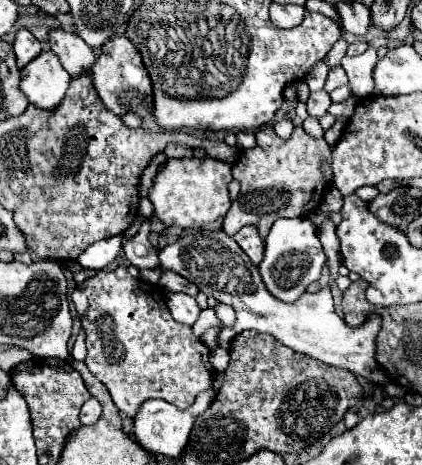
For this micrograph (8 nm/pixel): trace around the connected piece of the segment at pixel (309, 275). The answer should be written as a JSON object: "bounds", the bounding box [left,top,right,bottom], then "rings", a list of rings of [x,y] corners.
{"bounds":[260,217,326,303],"rings":[[[306,217],[296,219],[278,219],[268,237],[266,237],[266,251],[264,261],[260,263],[260,275],[266,289],[284,303],[294,303],[312,281],[318,281],[320,271],[326,263],[326,255],[322,245],[316,237],[316,227]]]}

